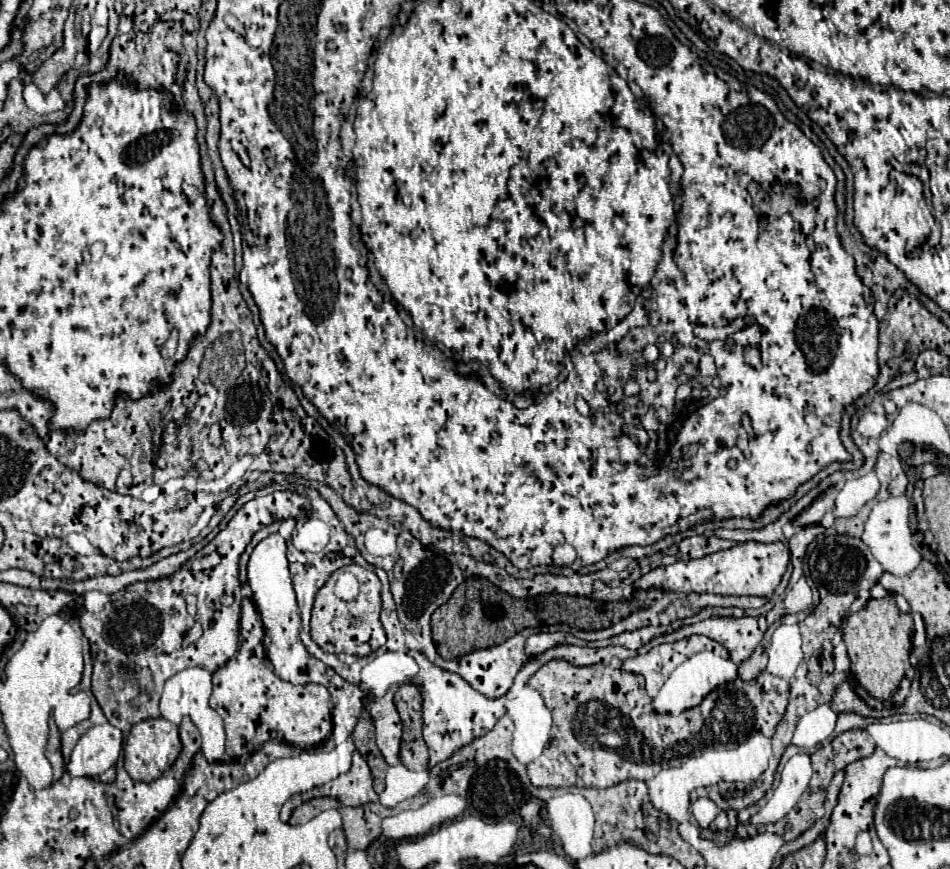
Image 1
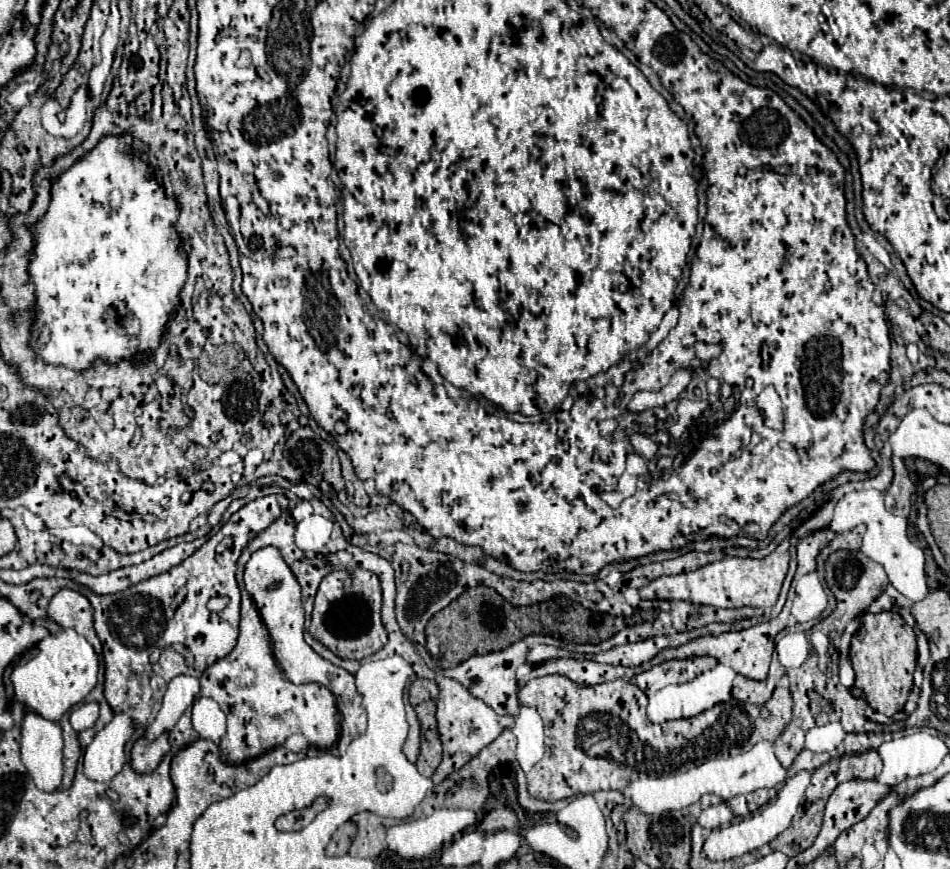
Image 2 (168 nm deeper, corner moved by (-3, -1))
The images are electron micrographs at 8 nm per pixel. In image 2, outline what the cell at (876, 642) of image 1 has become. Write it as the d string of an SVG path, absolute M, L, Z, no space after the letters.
M881 611L877 615L863 613L861 627L851 639L849 655L857 673L855 687L865 691L869 705L889 717L903 709L907 695L913 687L913 671L917 659L913 627L909 627L897 611Z

